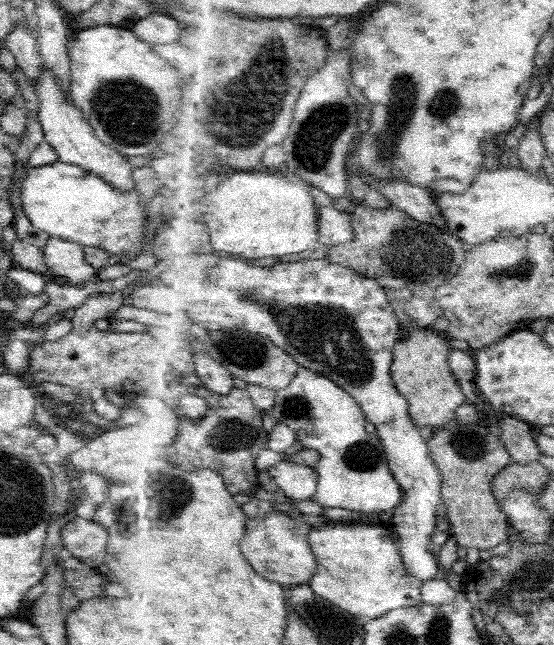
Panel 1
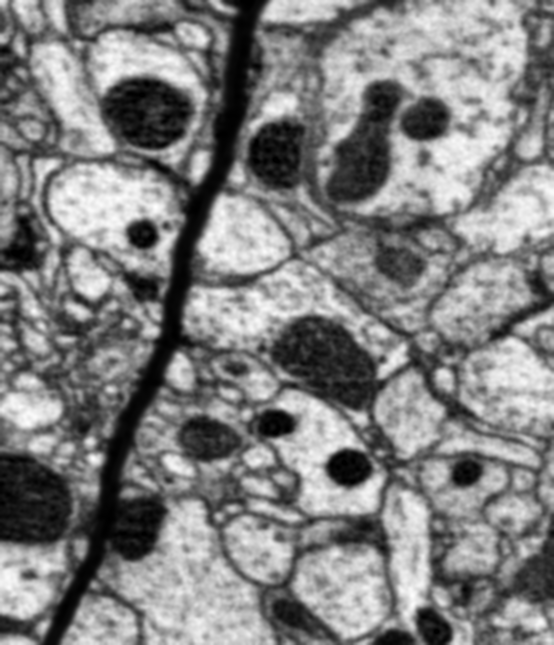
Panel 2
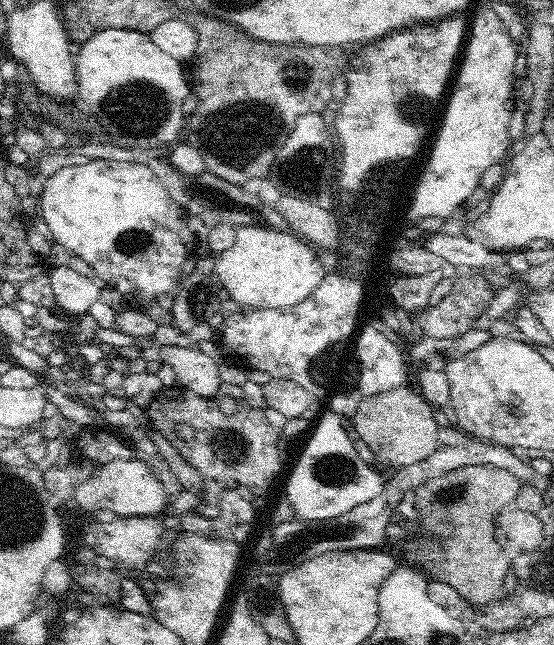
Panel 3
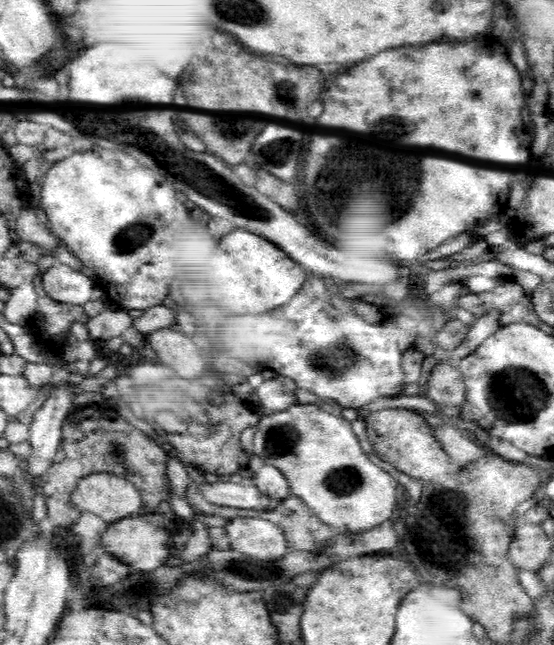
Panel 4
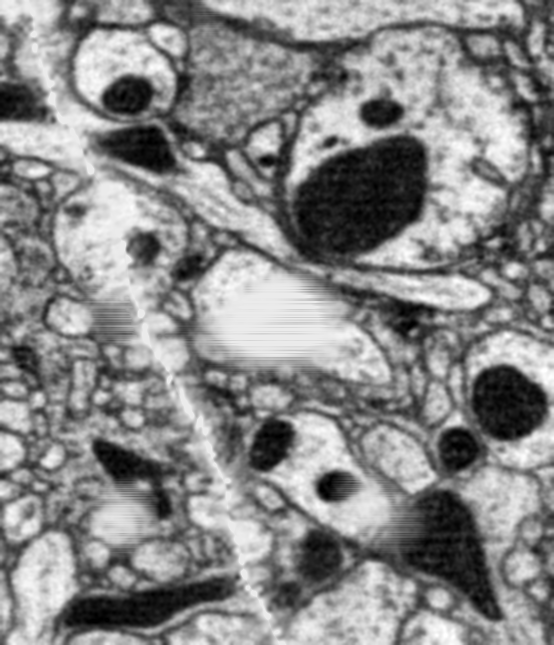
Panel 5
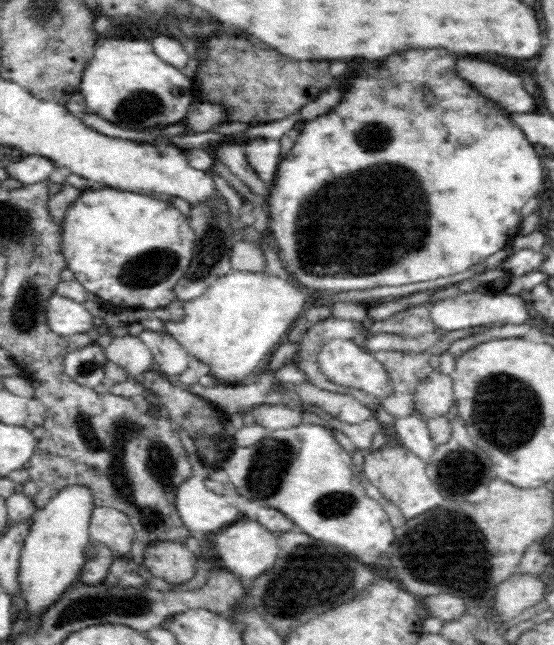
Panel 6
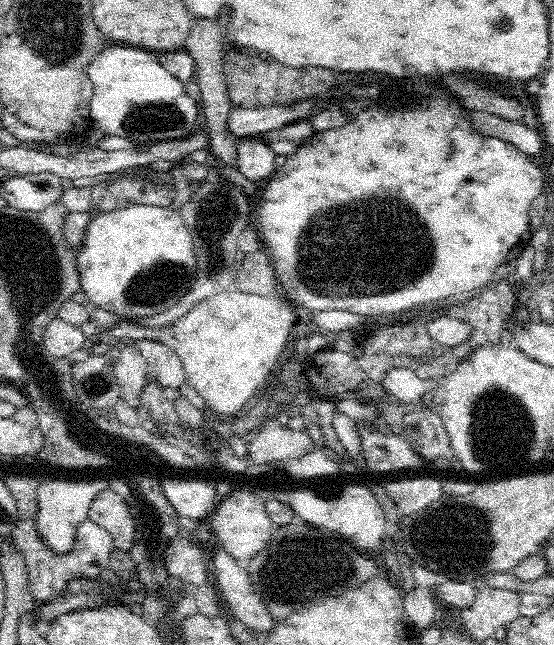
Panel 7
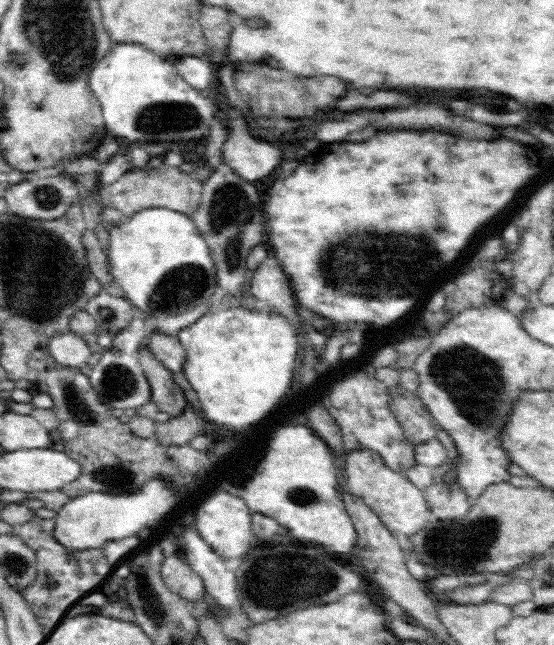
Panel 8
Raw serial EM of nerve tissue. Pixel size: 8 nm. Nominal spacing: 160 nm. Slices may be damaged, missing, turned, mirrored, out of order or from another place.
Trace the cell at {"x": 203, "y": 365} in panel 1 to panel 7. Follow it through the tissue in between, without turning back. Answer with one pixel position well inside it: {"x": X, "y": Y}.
{"x": 166, "y": 367}

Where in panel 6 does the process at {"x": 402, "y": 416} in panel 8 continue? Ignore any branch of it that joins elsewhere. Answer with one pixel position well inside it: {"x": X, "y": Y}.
{"x": 435, "y": 394}

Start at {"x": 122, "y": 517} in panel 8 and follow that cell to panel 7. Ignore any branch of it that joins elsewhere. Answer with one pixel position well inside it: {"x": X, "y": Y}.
{"x": 64, "y": 496}

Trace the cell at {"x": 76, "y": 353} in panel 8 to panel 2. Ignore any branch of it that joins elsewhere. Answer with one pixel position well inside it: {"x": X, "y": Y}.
{"x": 91, "y": 282}

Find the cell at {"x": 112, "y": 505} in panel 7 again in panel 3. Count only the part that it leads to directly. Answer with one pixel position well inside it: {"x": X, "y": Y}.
{"x": 129, "y": 487}

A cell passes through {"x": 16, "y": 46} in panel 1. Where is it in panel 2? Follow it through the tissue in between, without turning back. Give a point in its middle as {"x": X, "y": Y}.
{"x": 25, "y": 3}

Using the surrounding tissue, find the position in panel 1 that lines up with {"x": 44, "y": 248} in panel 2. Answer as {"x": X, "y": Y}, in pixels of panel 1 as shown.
{"x": 26, "y": 252}

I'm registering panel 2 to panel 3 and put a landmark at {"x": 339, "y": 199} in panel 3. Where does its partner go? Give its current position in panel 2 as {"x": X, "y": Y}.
{"x": 297, "y": 186}

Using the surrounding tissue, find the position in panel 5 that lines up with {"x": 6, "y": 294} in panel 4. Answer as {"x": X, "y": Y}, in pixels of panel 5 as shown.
{"x": 7, "y": 316}

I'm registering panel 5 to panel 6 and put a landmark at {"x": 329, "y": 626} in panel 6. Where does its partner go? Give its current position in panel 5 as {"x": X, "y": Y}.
{"x": 325, "y": 617}

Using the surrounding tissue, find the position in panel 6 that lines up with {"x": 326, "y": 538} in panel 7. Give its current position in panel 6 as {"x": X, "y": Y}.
{"x": 327, "y": 560}

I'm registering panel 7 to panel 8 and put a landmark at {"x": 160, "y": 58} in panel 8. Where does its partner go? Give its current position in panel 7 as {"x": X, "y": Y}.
{"x": 155, "y": 61}

